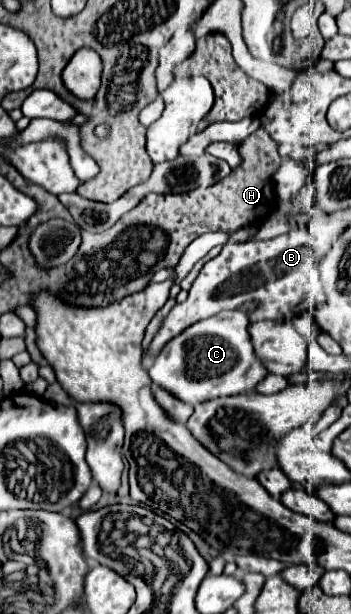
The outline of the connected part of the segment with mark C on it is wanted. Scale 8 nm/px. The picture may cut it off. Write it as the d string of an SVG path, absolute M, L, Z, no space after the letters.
M250 301L234 311L224 311L222 315L190 325L182 335L166 343L154 359L154 365L148 371L152 383L192 407L210 399L256 391L258 383L268 375L248 333L248 313L256 307L258 303Z

